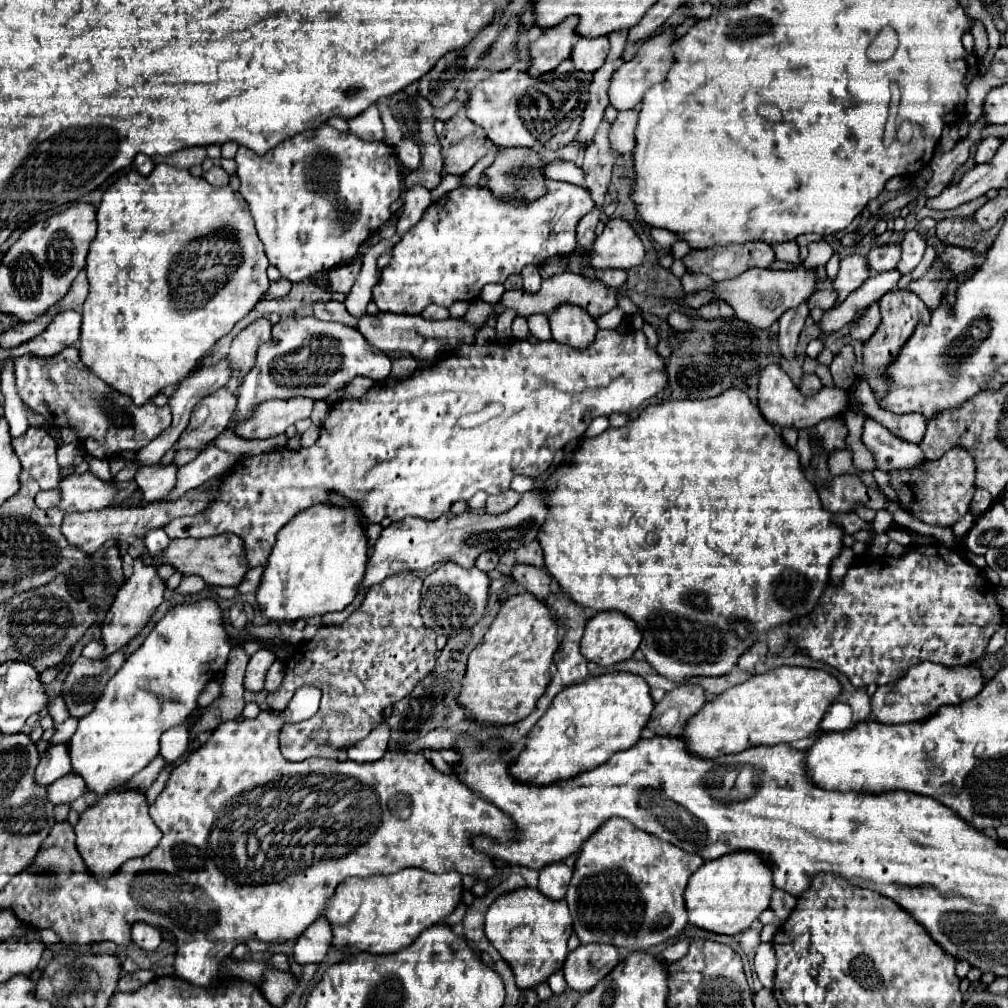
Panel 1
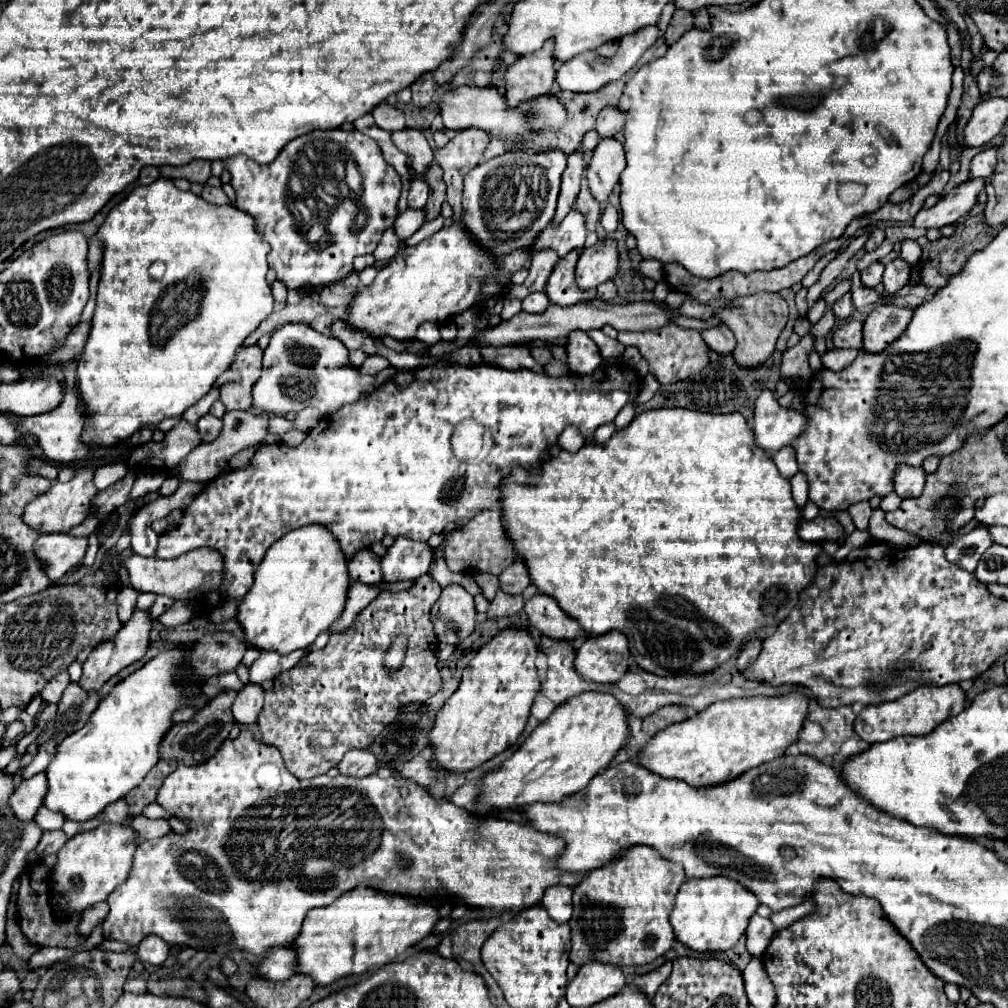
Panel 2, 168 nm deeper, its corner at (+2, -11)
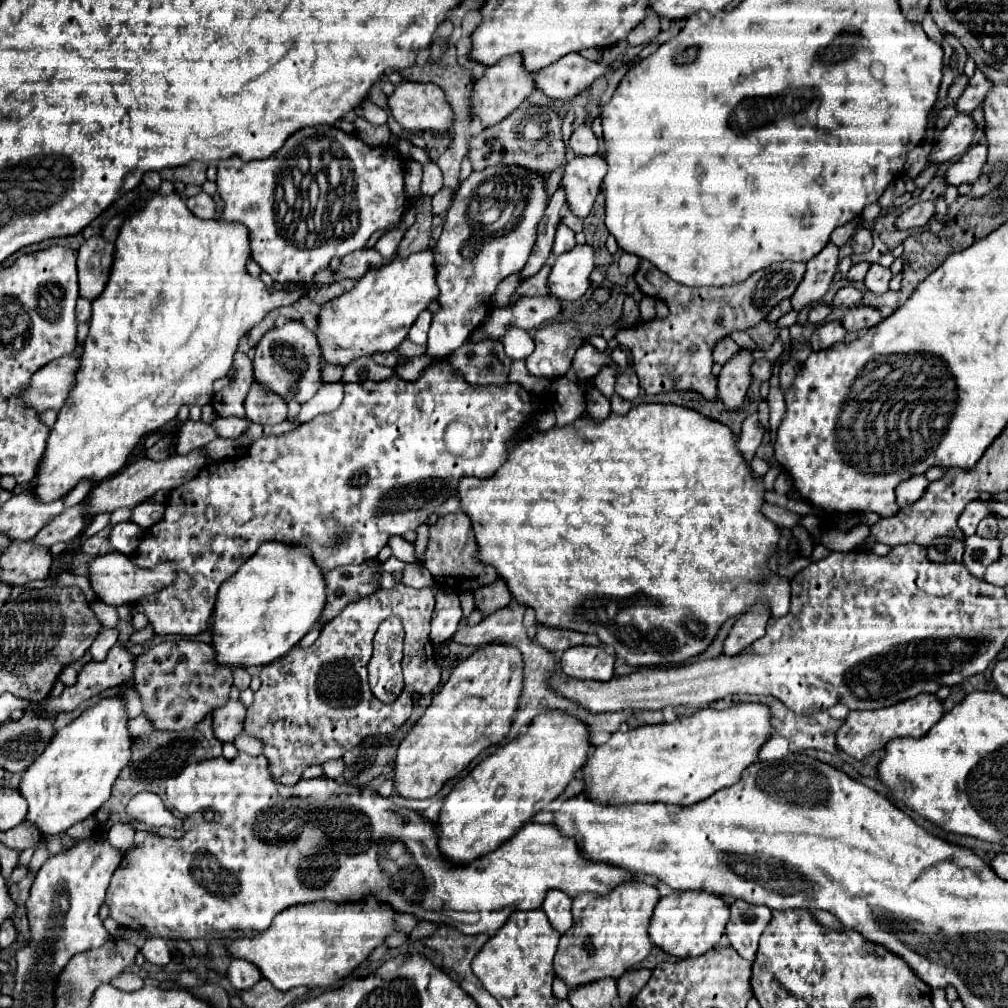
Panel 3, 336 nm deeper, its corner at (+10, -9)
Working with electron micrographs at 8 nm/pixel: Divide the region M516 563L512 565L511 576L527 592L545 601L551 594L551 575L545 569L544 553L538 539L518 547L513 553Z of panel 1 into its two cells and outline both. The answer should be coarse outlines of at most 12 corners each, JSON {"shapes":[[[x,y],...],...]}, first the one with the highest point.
{"shapes":[[[538,539],[518,547],[516,563],[545,567]],[[514,563],[511,576],[545,601],[553,581],[547,569]]]}

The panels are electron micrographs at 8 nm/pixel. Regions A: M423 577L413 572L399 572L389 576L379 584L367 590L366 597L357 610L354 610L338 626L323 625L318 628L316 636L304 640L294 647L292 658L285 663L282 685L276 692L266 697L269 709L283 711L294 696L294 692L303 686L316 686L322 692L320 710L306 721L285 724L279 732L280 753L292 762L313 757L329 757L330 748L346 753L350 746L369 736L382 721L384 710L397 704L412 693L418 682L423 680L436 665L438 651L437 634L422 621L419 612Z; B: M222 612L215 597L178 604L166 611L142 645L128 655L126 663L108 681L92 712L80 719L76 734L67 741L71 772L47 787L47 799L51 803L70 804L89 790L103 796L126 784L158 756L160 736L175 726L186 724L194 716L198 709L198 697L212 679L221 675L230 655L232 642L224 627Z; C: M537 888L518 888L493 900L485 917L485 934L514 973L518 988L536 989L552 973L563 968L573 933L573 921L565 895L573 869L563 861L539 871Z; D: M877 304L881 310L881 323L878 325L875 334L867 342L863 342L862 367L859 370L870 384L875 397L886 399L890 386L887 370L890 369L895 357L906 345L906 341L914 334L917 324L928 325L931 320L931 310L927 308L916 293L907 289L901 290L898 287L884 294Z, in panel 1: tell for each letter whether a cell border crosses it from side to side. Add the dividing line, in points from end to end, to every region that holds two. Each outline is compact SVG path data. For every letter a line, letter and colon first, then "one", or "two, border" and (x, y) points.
A: one
B: two, border (71, 771), (78, 774), (89, 789)
C: two, border (536, 889), (552, 899), (564, 899)
D: one

